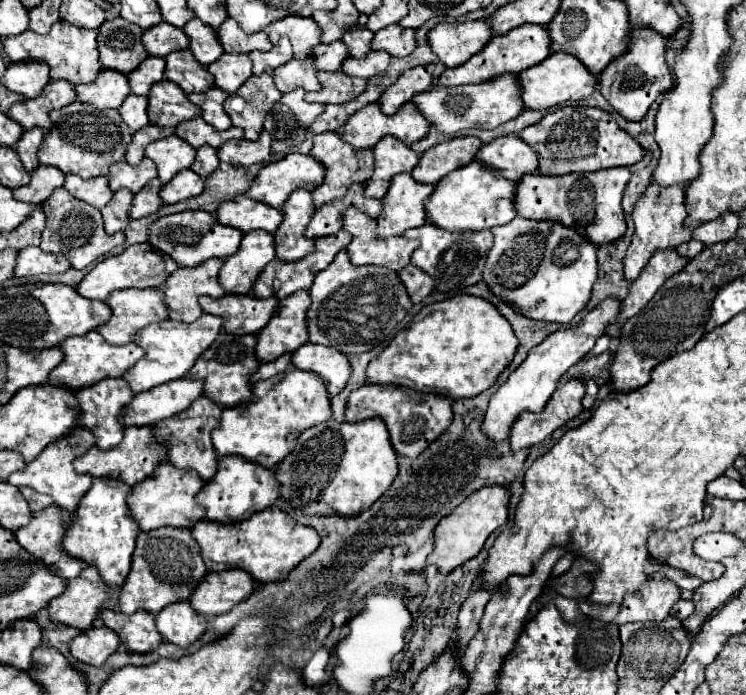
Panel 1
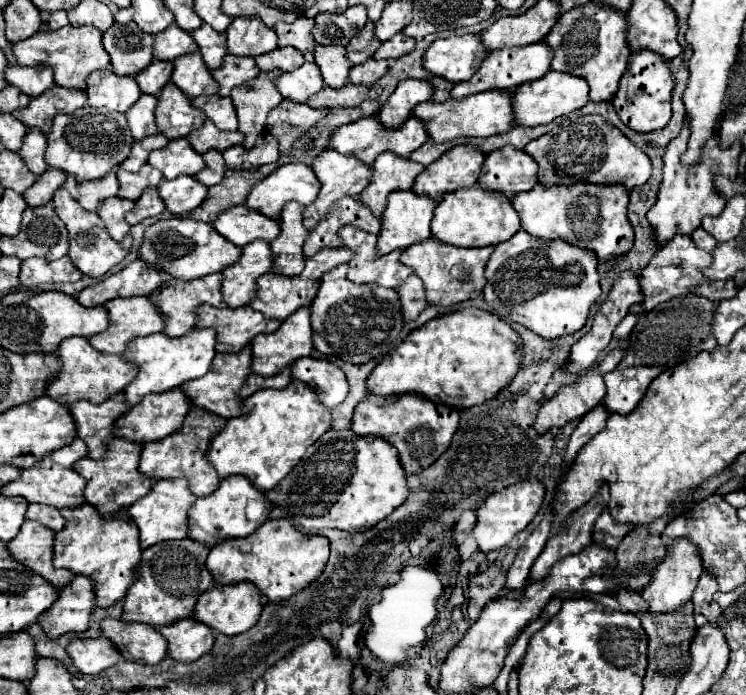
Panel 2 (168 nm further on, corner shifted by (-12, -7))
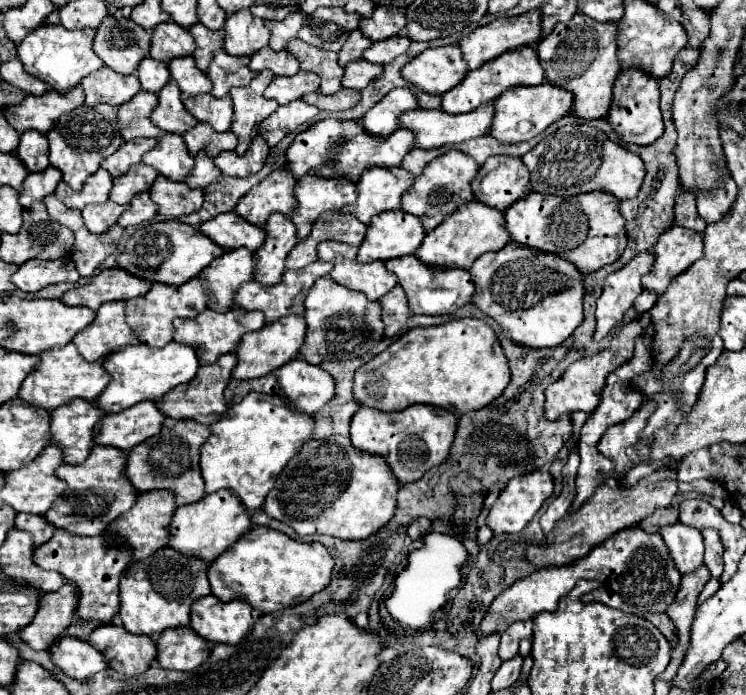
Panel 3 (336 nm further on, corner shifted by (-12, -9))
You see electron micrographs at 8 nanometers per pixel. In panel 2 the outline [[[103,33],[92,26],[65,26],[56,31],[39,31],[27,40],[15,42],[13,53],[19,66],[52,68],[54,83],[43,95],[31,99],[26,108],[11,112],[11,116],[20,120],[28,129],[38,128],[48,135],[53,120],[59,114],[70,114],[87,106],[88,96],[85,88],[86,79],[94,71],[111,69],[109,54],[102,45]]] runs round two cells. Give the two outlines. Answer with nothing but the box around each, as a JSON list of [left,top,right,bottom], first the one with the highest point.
[[13,26,111,90],[11,85,87,135]]

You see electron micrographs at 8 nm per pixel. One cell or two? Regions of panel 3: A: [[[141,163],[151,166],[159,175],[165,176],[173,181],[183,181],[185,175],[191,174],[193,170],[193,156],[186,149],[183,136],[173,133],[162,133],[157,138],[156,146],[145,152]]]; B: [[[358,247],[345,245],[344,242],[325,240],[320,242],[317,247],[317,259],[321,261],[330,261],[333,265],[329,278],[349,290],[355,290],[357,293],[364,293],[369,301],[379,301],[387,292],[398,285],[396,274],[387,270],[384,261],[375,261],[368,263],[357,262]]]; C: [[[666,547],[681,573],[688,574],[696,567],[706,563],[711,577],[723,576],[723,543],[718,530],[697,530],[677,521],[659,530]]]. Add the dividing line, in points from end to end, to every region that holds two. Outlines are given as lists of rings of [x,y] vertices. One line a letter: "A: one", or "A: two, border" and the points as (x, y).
A: one
B: one
C: two, border (701, 530), (704, 545), (703, 562)

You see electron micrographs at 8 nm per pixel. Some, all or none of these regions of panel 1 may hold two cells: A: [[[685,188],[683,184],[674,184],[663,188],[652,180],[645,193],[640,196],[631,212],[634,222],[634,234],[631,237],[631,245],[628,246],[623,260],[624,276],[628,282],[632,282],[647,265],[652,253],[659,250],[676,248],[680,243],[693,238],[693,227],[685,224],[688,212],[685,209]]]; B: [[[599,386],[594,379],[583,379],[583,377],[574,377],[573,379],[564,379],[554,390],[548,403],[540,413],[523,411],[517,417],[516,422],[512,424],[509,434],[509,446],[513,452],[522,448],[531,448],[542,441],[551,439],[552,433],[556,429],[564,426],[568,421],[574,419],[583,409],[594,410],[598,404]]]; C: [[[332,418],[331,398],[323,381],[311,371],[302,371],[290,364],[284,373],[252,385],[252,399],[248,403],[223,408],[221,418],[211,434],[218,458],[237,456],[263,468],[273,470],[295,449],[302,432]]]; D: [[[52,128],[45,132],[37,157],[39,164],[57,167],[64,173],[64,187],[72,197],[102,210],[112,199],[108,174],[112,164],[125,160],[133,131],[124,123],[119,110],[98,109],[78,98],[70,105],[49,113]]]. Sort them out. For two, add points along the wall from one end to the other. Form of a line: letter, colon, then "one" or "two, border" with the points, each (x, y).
A: one
B: two, border (584, 379), (582, 382), (585, 392), (580, 402), (583, 408)
C: one
D: two, border (64, 174), (72, 173), (83, 178), (98, 175), (106, 176)

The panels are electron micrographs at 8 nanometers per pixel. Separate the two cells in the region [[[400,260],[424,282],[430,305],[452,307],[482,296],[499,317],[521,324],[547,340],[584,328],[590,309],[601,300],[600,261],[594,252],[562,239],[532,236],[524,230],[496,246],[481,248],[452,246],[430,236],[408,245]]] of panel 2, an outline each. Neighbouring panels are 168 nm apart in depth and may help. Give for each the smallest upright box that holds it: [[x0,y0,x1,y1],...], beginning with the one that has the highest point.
[[482,230,602,340],[402,238,493,307]]

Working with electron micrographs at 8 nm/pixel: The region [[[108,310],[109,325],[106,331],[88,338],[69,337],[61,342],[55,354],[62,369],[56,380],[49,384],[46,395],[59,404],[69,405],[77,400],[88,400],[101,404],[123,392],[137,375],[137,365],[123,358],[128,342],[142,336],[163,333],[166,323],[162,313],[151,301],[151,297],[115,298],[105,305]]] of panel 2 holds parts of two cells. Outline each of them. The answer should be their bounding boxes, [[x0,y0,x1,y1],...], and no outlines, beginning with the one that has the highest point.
[[89,297,166,355],[46,338,137,405]]

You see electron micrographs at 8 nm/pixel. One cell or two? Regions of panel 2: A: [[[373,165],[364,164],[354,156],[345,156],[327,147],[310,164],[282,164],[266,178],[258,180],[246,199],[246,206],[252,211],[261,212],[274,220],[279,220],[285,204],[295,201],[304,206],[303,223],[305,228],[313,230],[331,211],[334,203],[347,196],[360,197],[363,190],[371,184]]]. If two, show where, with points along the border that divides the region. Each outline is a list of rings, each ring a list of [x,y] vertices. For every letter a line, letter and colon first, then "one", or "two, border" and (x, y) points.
A: two, border (310, 164), (311, 170), (321, 184), (321, 188), (312, 201), (304, 206)

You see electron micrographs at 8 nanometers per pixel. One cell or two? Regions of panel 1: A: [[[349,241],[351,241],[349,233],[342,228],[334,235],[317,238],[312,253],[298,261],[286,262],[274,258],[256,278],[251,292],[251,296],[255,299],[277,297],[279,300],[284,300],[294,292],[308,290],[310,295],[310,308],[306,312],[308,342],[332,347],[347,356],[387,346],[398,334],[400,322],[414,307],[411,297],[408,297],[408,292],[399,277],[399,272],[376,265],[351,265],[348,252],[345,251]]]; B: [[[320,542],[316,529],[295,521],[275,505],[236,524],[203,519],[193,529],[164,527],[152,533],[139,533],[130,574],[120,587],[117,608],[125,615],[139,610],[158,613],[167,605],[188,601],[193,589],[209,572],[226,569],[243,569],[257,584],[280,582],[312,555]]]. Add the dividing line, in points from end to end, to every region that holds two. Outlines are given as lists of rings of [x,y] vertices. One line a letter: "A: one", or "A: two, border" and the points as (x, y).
A: two, border (344, 250), (340, 250), (333, 257), (331, 263), (314, 276), (309, 290)
B: two, border (192, 529), (191, 535), (199, 547), (199, 554), (202, 557), (203, 564), (209, 571)

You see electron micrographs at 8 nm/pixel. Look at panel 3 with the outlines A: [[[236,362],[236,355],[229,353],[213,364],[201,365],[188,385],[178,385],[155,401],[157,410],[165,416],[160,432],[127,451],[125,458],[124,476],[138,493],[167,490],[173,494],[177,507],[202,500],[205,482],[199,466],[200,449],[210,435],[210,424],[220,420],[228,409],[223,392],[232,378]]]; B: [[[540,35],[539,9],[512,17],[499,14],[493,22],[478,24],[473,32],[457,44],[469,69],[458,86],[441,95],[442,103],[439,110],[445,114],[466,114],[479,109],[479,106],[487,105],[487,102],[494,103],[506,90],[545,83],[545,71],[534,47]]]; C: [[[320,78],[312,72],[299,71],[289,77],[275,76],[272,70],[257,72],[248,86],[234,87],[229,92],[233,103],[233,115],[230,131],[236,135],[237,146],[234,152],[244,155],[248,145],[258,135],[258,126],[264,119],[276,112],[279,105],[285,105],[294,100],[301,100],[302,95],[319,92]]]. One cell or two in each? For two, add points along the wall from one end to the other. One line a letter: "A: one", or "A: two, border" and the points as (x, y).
A: two, border (165, 417), (195, 420), (208, 426)
B: two, border (533, 46), (525, 45), (508, 49), (477, 67), (469, 69)
C: two, border (274, 75), (263, 94), (268, 99), (274, 100), (279, 104)

